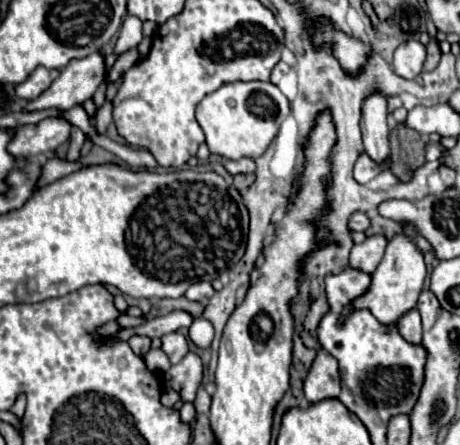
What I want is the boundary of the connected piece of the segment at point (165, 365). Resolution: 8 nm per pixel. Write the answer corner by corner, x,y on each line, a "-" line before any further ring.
150,349
144,356
147,368
154,372
166,372
170,368
170,360
162,349

